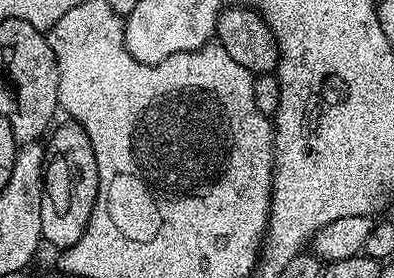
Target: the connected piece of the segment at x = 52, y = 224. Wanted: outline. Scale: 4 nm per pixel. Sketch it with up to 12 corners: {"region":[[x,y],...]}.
{"region":[[65,119],[44,142],[41,236],[79,243],[97,202],[87,131]]}

